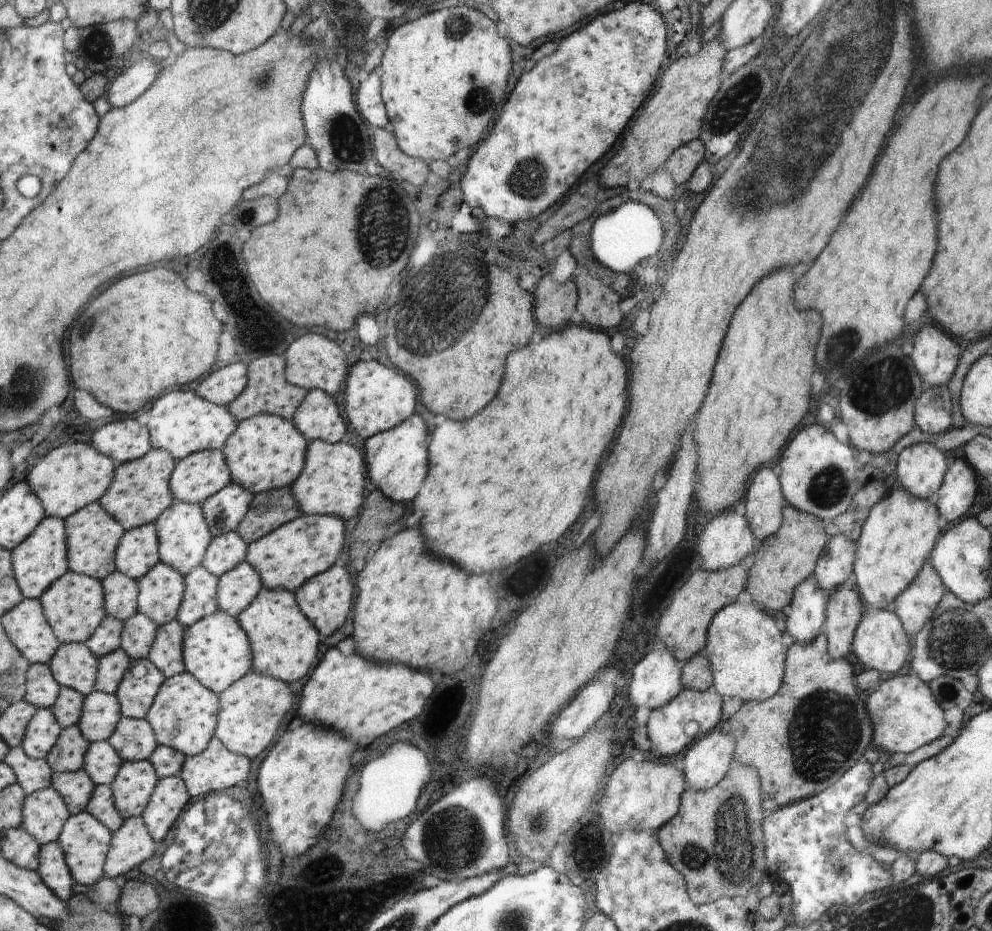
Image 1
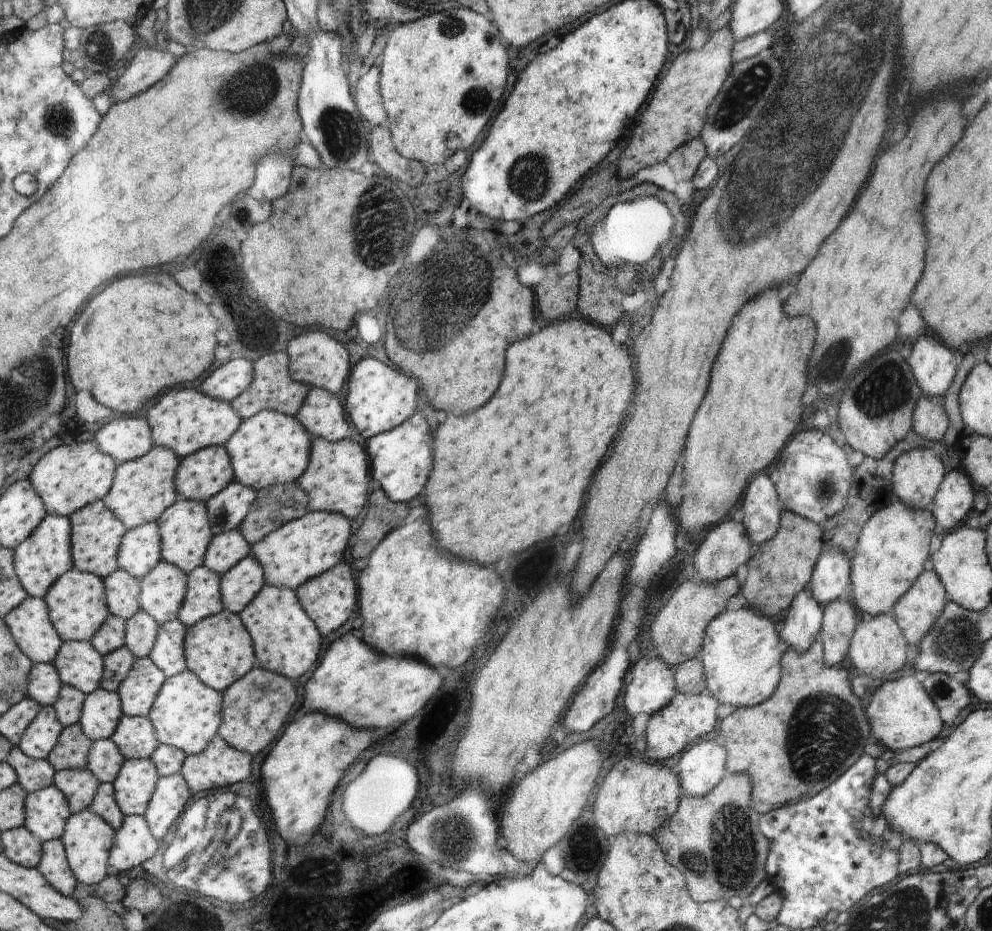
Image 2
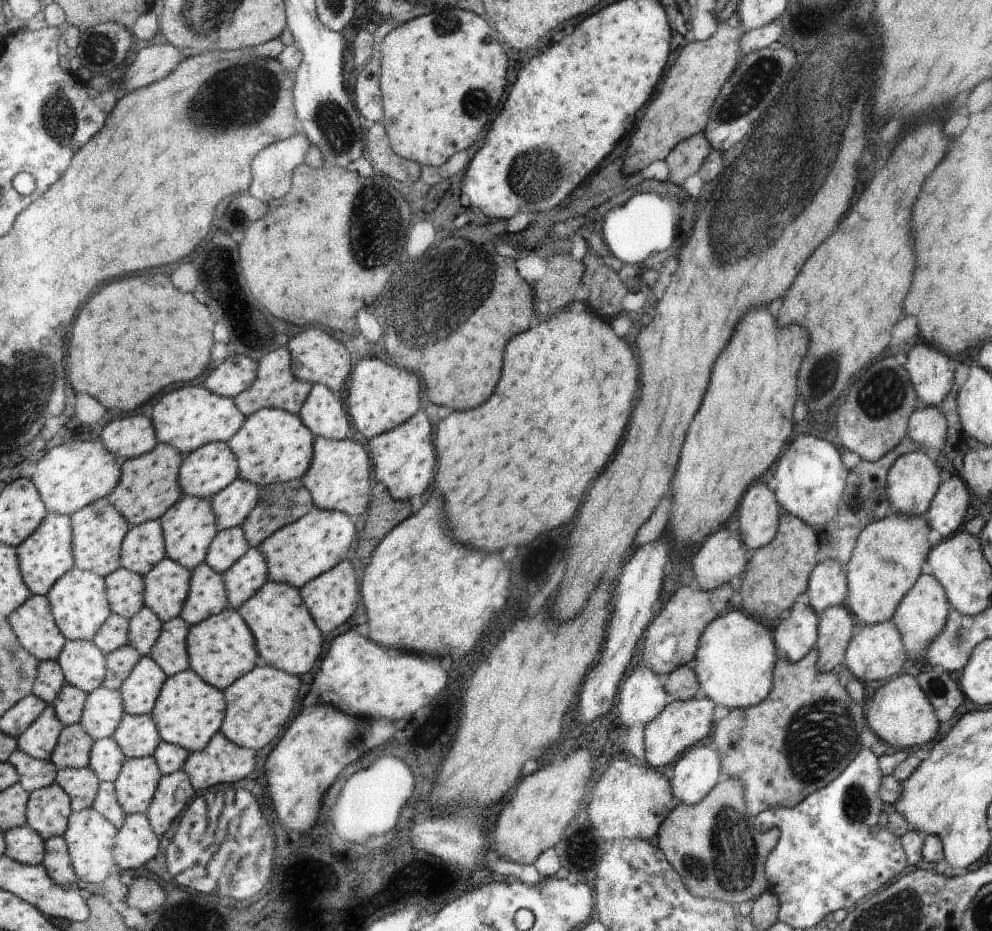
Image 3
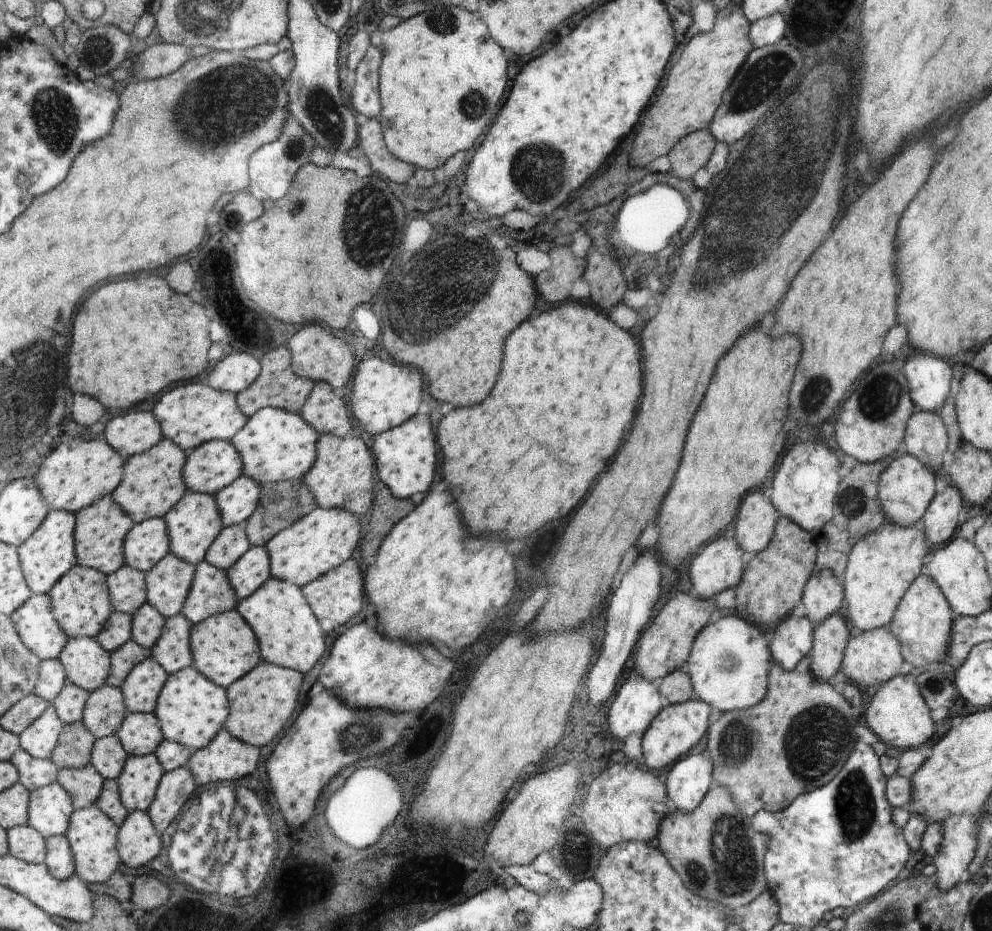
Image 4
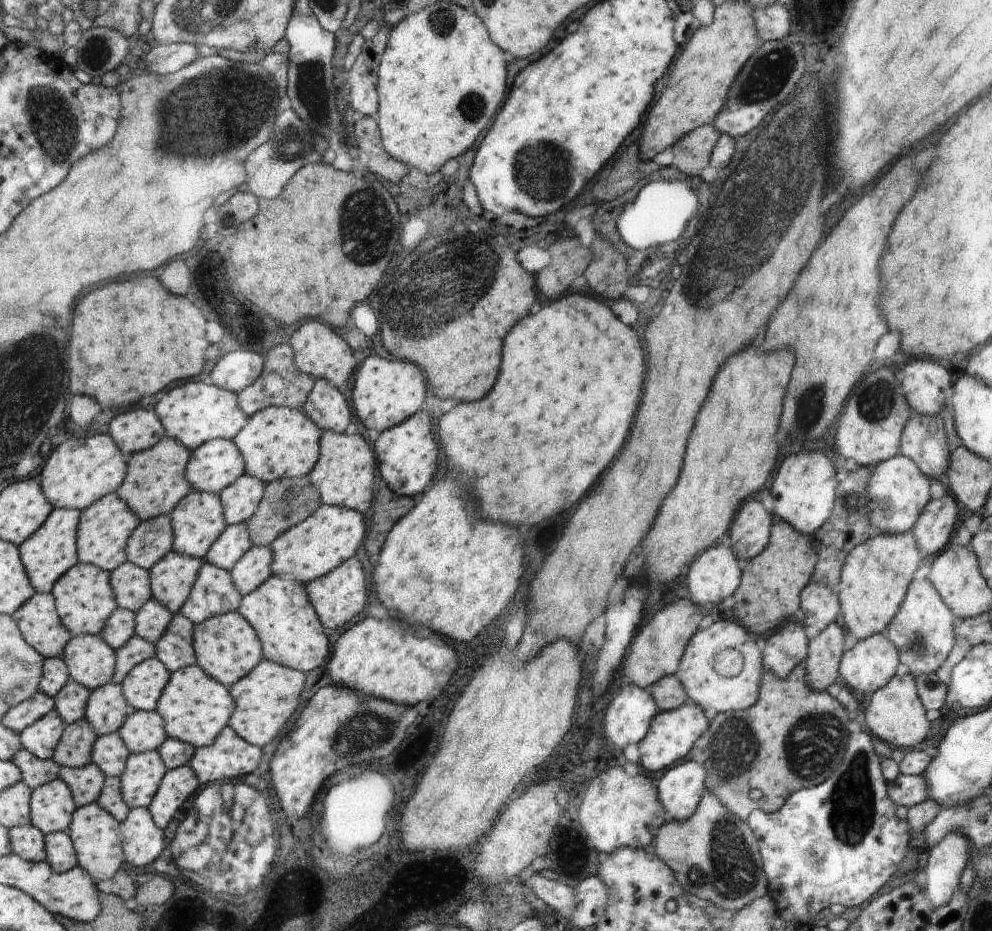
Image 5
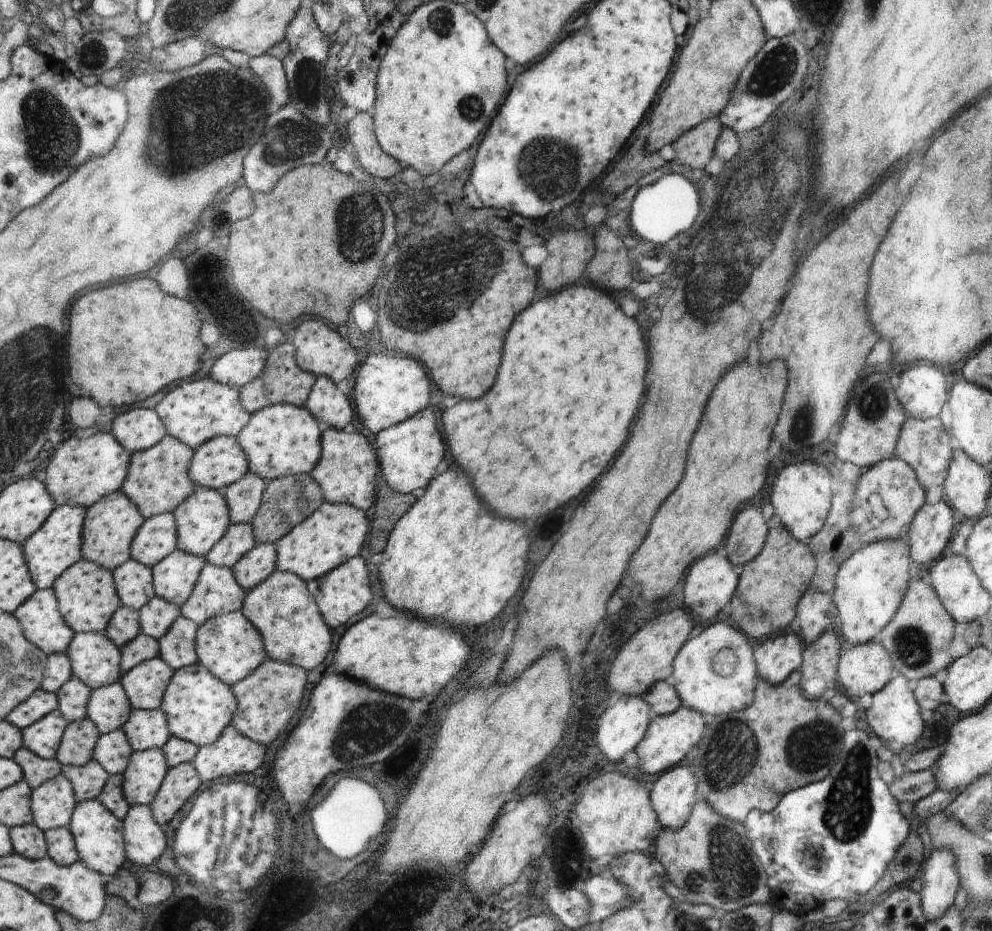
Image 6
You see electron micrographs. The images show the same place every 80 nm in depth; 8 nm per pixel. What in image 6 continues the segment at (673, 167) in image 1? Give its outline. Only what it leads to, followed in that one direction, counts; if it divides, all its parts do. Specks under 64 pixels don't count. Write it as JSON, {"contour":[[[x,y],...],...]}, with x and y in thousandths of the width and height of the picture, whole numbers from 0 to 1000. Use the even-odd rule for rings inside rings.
{"contour":[[[716,128],[683,147],[677,155],[680,173],[696,180],[712,180],[712,176],[721,166],[720,155],[723,155],[722,150],[726,150],[726,140],[726,130]]]}

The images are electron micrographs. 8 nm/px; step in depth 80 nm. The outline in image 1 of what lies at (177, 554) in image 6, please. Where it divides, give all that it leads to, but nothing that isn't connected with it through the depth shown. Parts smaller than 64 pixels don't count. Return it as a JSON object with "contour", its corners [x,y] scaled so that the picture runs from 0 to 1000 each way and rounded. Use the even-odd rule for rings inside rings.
{"contour":[[[163,604],[155,609],[144,622],[141,623],[142,640],[140,642],[141,657],[148,660],[162,673],[168,668],[178,664],[183,646],[186,642],[186,620],[177,610]]]}

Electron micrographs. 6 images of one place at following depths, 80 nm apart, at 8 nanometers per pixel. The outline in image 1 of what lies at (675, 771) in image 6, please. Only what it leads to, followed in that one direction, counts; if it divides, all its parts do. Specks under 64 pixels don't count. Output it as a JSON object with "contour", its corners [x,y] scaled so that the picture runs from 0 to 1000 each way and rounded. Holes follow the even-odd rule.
{"contour":[[[724,784],[710,789],[696,806],[684,813],[683,821],[691,828],[694,846],[702,850],[718,847],[738,825],[742,798],[736,788]]]}

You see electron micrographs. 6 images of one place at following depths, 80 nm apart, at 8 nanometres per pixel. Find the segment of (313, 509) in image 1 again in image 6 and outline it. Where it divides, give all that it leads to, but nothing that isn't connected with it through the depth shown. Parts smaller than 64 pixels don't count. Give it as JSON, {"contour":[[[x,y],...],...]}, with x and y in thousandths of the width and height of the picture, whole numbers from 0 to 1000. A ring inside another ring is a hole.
{"contour":[[[329,460],[325,469],[325,490],[323,498],[317,503],[315,510],[324,522],[330,540],[347,540],[363,548],[371,548],[377,539],[381,492],[373,475],[365,465],[357,461],[351,463]]]}

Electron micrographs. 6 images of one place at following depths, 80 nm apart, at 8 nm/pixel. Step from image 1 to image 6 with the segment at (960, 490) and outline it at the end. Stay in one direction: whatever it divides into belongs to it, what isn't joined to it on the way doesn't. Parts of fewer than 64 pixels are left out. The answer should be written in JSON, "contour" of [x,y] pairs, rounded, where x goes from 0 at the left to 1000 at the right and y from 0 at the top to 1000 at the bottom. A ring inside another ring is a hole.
{"contour":[[[954,537],[945,540],[933,540],[929,547],[925,548],[925,552],[920,556],[917,563],[917,578],[913,578],[913,582],[917,582],[917,589],[921,586],[921,593],[917,593],[917,602],[921,599],[921,604],[925,606],[933,606],[942,599],[946,599],[952,591],[952,586],[956,584],[958,576],[960,576],[960,548],[954,544]]]}

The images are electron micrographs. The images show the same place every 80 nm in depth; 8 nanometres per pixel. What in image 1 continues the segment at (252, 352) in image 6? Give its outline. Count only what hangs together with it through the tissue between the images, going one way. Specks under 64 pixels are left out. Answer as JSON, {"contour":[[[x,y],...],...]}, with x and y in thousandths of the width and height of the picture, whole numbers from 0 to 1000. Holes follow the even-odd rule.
{"contour":[[[237,386],[236,390],[208,404],[197,422],[217,435],[230,437],[232,432],[244,423],[249,410],[248,389]]]}

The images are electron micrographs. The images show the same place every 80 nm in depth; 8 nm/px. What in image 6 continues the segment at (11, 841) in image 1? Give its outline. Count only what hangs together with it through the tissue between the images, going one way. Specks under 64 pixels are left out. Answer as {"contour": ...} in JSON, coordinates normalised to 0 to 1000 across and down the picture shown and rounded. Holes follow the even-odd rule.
{"contour":[[[35,883],[11,889],[16,916],[34,924],[42,924],[50,917],[50,907],[45,892]]]}

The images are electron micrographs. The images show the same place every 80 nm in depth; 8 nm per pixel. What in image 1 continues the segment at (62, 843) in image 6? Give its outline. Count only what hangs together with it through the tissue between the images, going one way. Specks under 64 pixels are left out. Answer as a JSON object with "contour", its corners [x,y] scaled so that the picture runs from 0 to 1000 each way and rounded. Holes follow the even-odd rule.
{"contour":[[[60,903],[41,908],[41,932],[38,934],[45,948],[68,970],[77,960],[79,948],[75,943]]]}

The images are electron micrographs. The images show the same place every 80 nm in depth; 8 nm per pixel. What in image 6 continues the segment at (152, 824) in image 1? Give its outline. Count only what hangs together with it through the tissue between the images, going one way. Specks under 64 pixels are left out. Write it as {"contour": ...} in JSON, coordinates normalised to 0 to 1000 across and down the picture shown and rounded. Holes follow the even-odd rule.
{"contour":[[[183,820],[170,824],[163,846],[152,864],[159,883],[165,888],[173,881],[188,859],[202,846],[202,832],[195,820]]]}

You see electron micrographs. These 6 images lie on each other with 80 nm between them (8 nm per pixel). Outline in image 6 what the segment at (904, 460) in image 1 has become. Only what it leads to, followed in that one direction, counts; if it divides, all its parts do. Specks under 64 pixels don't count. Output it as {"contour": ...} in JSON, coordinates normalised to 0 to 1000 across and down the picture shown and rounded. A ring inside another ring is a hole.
{"contour":[[[904,490],[884,496],[873,505],[875,507],[871,511],[868,508],[864,513],[865,522],[861,526],[859,548],[855,552],[859,569],[867,576],[870,585],[913,578],[923,550],[932,544],[933,528],[925,518],[924,509],[921,509],[921,505]]]}

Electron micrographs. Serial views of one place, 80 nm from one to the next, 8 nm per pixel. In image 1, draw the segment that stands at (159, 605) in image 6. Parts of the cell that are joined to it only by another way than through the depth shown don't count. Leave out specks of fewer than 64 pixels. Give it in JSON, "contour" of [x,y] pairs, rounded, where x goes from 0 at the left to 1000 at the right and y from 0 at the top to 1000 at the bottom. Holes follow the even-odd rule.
{"contour":[[[140,657],[126,668],[123,696],[134,708],[149,708],[158,687],[160,672],[148,660]]]}

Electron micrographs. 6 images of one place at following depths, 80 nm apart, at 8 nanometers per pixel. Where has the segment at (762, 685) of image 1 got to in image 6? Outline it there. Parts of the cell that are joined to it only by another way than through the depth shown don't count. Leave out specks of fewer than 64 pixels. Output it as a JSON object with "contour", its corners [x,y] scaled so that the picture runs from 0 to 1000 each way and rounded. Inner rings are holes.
{"contour":[[[722,668],[691,690],[680,708],[678,724],[670,731],[680,737],[690,757],[701,764],[708,764],[708,767],[722,769],[722,767],[734,767],[738,763],[750,763],[752,758],[756,758],[764,730],[766,726],[761,710],[761,698],[756,696],[753,683],[731,668]],[[730,696],[738,698],[744,707],[742,720],[736,728],[726,726],[718,719],[720,705]]]}

